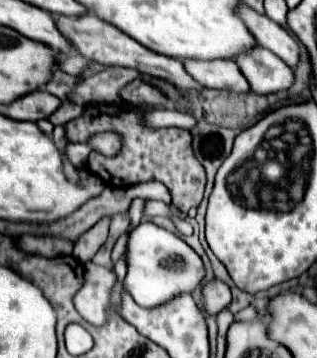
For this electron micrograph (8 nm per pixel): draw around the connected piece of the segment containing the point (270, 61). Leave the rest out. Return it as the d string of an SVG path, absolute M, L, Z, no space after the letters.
M257 47L253 55L247 55L245 59L237 61L241 73L245 75L245 79L249 79L249 85L259 95L287 91L295 83L293 71L269 49Z

